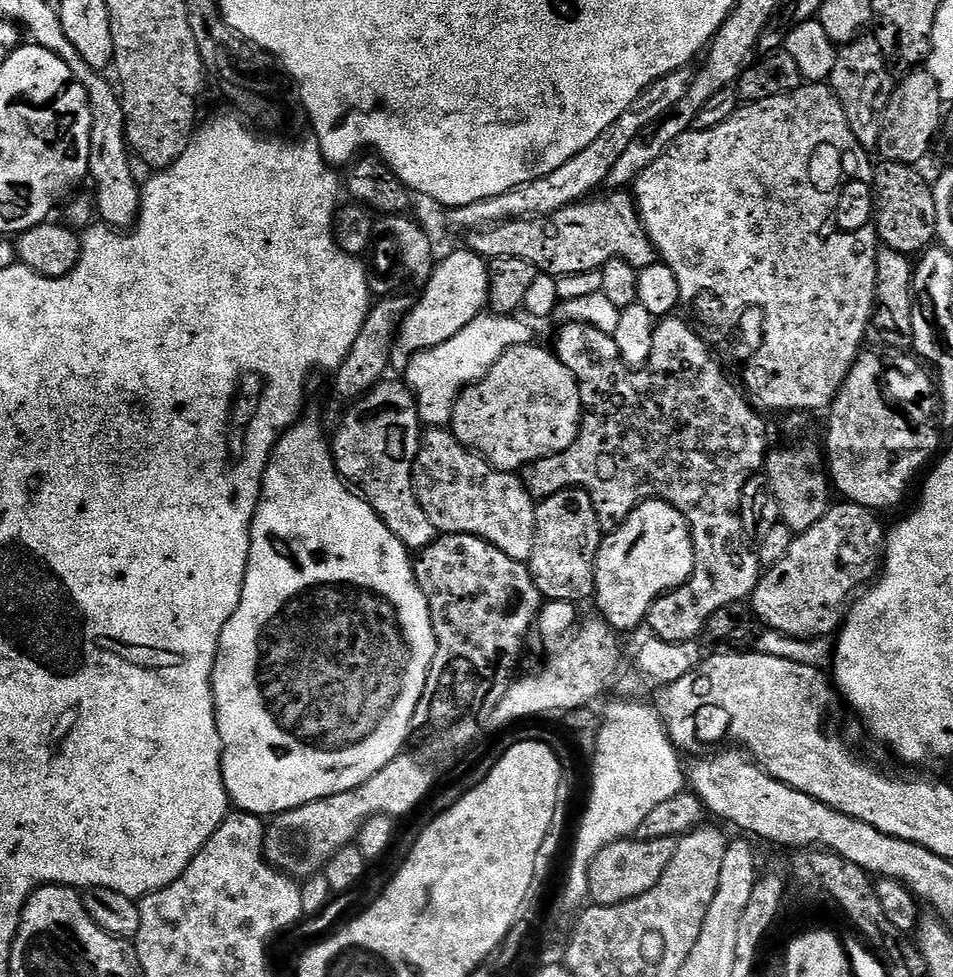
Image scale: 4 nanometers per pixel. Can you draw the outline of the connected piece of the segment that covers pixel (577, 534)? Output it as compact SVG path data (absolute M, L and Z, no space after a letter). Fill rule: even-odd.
M567 488L558 494L548 496L536 505L536 529L534 530L534 550L526 561L534 586L538 586L545 601L561 600L576 604L580 600L591 601L596 590L596 559L600 549L602 529L600 519L594 510L594 502L588 492L581 488Z

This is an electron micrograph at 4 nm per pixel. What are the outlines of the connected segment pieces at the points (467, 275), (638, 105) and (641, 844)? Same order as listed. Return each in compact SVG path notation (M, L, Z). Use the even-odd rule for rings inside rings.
M467 248L450 253L437 263L427 284L423 285L423 294L415 301L412 309L406 313L396 334L392 348L391 367L407 369L409 360L418 352L425 352L442 342L450 342L458 330L470 326L474 318L489 307L489 282L491 271L483 256Z
M691 67L679 68L677 72L671 72L663 76L661 80L654 81L637 98L634 106L630 106L630 110L626 110L626 114L622 114L622 118L618 118L618 122L614 122L614 126L610 126L605 132L598 134L598 138L594 138L594 142L590 142L590 146L586 146L586 150L574 154L574 158L570 158L570 162L558 166L558 170L554 170L554 174L546 174L546 178L526 182L522 186L506 190L506 194L498 194L494 198L486 198L482 202L474 202L461 208L451 209L447 213L449 222L456 228L464 228L463 230L491 228L494 224L505 224L507 220L527 220L533 216L549 216L566 206L591 197L597 191L595 188L607 181L614 162L618 162L619 156L630 147L630 142L634 142L639 136L642 136L646 126L650 126L650 122L658 122L658 118L662 118L666 114L666 110L671 110L686 94L686 90L690 90L693 75Z
M670 836L657 840L629 838L606 846L594 858L588 871L588 896L591 903L614 906L646 894L646 890L653 888L658 878L662 878L666 866L670 866L676 846L677 841Z

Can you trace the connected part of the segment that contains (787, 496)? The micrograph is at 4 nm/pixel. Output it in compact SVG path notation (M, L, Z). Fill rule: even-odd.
M804 444L801 448L773 447L766 457L766 475L774 490L782 523L790 526L793 534L810 530L828 513L830 499L830 473L826 467L826 456L816 444Z

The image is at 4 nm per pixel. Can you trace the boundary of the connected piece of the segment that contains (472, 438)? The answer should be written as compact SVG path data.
M539 343L519 344L514 346L506 354L502 354L502 358L498 358L498 362L491 368L485 376L476 384L471 384L461 392L460 397L456 400L454 406L454 414L452 415L452 423L450 430L458 438L458 442L462 442L462 446L466 446L471 452L477 452L483 460L489 460L493 466L503 472L519 473L521 470L533 465L538 460L544 460L547 456L553 456L559 452L564 452L575 442L580 433L580 422L582 419L582 409L580 406L580 387L574 378L574 374L570 369L557 358L555 351L539 348Z

